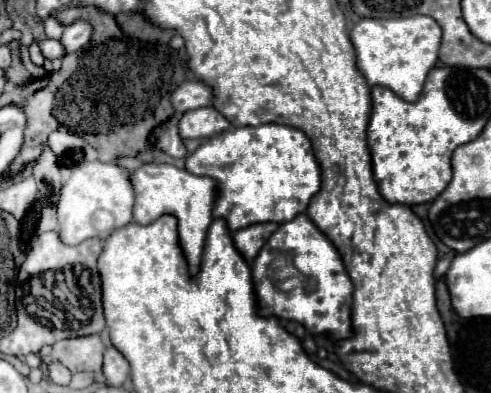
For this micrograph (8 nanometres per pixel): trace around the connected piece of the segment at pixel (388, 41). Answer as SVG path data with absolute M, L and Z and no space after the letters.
M412 16L398 20L374 20L362 18L350 32L350 40L356 48L358 68L366 76L370 86L390 88L400 98L414 102L422 88L428 72L436 66L442 30L430 16Z

